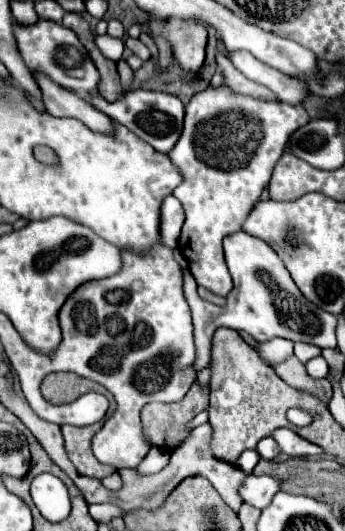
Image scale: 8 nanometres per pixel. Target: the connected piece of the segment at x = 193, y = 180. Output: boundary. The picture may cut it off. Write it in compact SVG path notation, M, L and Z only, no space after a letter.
M226 84L218 88L210 86L190 98L186 106L182 136L168 156L182 176L182 182L174 188L174 196L180 200L186 212L186 222L178 238L178 250L188 260L188 268L194 274L198 286L204 286L218 296L226 296L228 290L232 290L232 278L228 274L222 252L222 238L240 230L240 222L244 222L248 210L252 210L264 186L270 182L272 170L284 154L290 134L308 122L310 116L302 104L272 102L248 94L238 94L228 90Z

